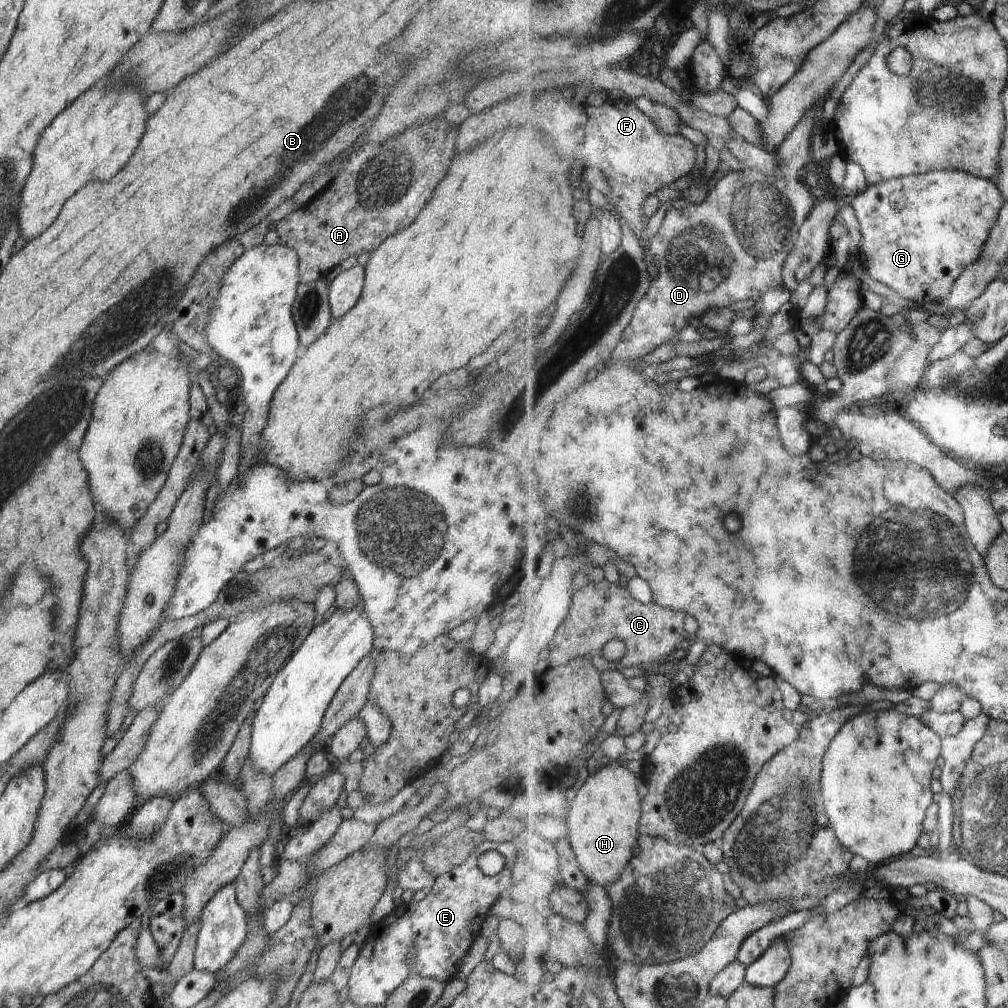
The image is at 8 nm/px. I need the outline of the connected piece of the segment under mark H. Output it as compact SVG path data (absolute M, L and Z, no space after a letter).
M614 761L594 777L584 778L584 781L572 793L572 798L576 798L576 800L574 800L574 804L572 802L570 804L572 814L570 814L568 822L570 822L569 840L572 840L572 844L574 844L573 850L582 864L584 874L592 882L598 882L602 886L610 886L620 880L622 872L630 865L632 856L636 855L638 844L641 841L640 820L643 818L644 798L640 798L636 776L625 765Z

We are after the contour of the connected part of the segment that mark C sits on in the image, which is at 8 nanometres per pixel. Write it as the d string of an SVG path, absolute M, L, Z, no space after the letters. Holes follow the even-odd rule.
M604 579L602 583L589 584L575 592L570 612L558 618L557 629L537 645L536 659L541 665L560 667L578 658L588 658L600 672L624 672L630 670L631 666L641 666L646 673L663 670L674 662L674 654L678 654L679 647L688 646L692 642L690 637L687 642L684 639L687 619L686 612L661 606L656 600L651 604L640 603L628 587L621 587ZM578 636L582 640L580 650ZM614 638L627 644L627 654L620 662L610 662L606 658L606 646L610 646Z

